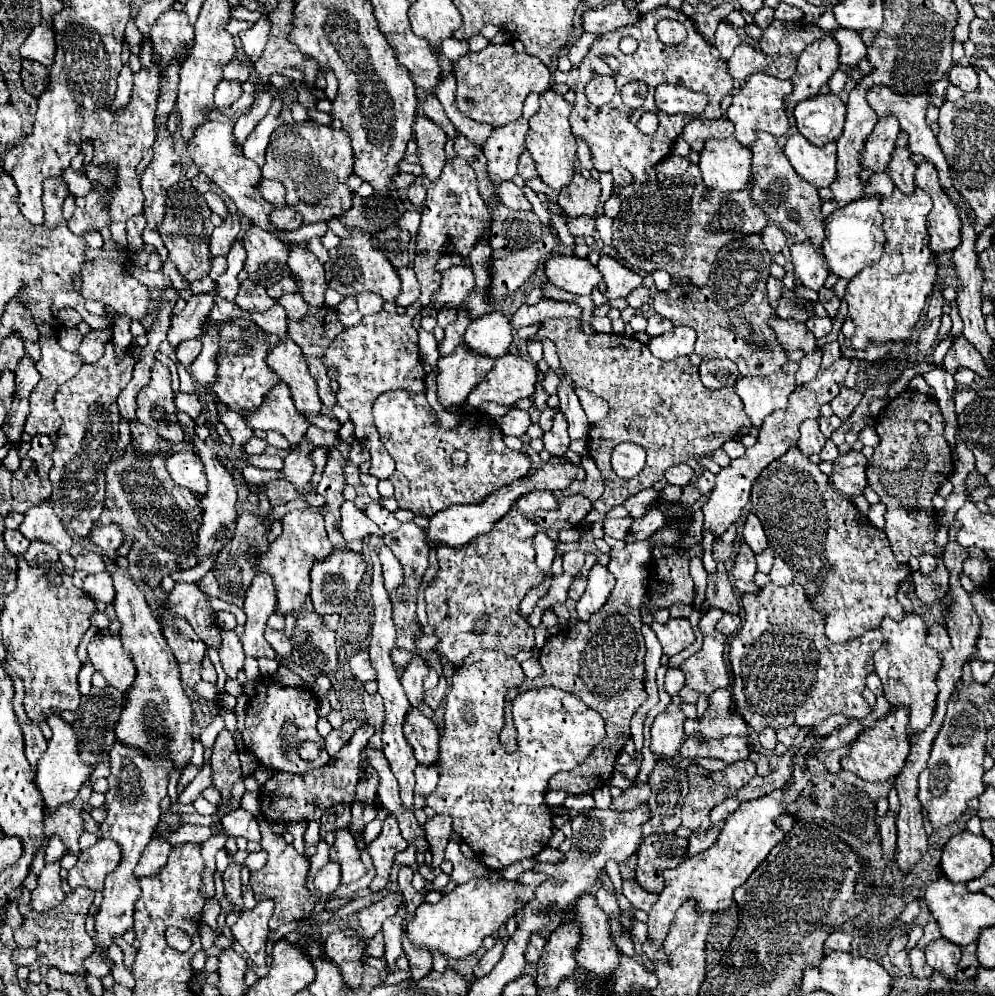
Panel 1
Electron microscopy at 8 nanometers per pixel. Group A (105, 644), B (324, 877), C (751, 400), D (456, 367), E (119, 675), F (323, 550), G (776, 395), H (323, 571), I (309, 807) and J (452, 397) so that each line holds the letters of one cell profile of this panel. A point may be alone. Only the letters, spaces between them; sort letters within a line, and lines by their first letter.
A E
B
C G
D J
F
H
I

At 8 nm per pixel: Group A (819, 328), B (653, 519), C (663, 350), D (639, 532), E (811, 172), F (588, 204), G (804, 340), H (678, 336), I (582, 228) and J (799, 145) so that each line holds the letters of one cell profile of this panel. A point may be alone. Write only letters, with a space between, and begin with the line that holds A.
A
B D
C H
E J
F
G
I

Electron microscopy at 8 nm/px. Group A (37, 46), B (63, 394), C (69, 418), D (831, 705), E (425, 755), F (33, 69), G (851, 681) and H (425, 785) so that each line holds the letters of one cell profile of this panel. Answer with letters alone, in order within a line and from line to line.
A
B C
D G
E
F
H

